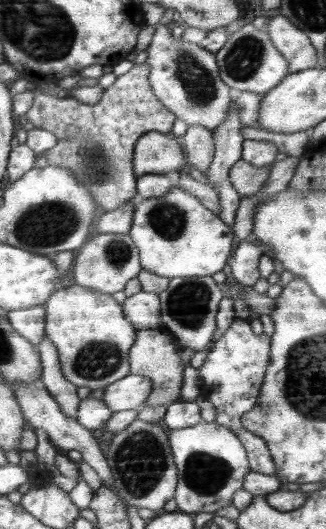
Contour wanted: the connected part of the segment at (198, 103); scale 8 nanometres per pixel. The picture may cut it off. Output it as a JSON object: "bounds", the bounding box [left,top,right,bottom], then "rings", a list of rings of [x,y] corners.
{"bounds":[145,25,235,132],"rings":[[[167,25],[155,28],[151,42],[146,48],[145,64],[151,68],[150,81],[156,98],[165,108],[184,120],[187,127],[203,126],[208,132],[217,131],[228,120],[235,92],[220,78],[216,54],[183,38],[175,39]]]}

